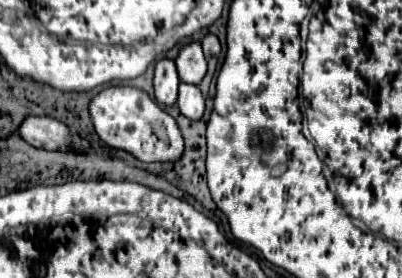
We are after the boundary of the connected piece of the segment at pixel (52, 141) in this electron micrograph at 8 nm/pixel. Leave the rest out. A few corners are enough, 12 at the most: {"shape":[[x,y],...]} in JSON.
{"shape":[[27,116],[17,132],[35,148],[85,150],[63,122]]}

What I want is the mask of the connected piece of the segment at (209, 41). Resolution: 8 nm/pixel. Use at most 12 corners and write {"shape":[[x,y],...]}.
{"shape":[[215,34],[201,40],[205,56],[217,56],[221,44]]}

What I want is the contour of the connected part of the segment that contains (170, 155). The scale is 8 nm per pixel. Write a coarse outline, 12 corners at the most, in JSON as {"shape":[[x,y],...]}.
{"shape":[[141,88],[89,102],[105,144],[143,162],[175,162],[175,118]]}

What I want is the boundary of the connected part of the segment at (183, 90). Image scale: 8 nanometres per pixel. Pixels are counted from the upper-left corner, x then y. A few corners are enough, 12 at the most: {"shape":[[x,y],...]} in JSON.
{"shape":[[181,82],[177,106],[189,120],[199,120],[205,100],[199,86]]}

